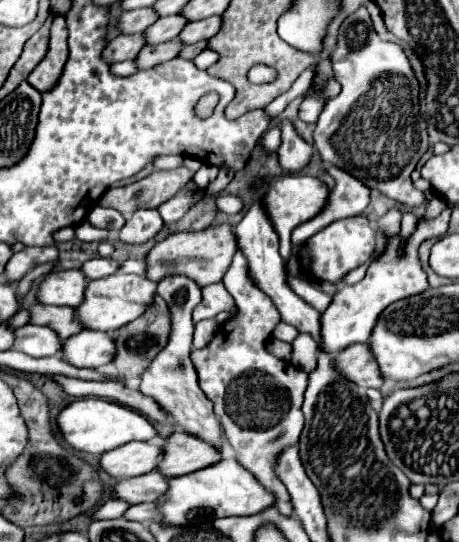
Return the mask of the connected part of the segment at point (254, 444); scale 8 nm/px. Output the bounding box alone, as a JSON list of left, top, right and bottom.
[192,251,308,517]

